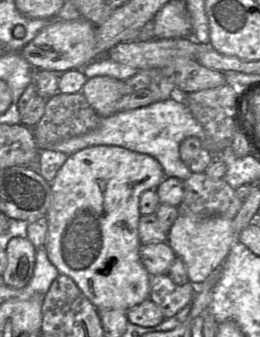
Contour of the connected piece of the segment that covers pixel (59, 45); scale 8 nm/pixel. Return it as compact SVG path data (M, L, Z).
M84 18L71 21L53 19L22 49L21 56L35 70L47 70L58 74L68 70L82 70L97 59L95 26Z

